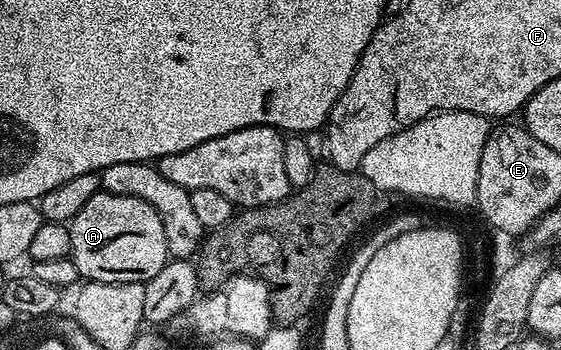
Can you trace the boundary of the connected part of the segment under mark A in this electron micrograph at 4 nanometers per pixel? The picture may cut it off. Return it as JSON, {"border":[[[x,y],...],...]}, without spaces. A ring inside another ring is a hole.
{"border":[[[98,192],[75,212],[75,216],[67,223],[71,232],[71,257],[75,268],[79,268],[81,278],[91,282],[149,282],[151,276],[163,272],[171,255],[166,236],[163,232],[163,222],[159,220],[159,212],[147,204],[139,196],[123,196],[122,194],[107,194]]]}

